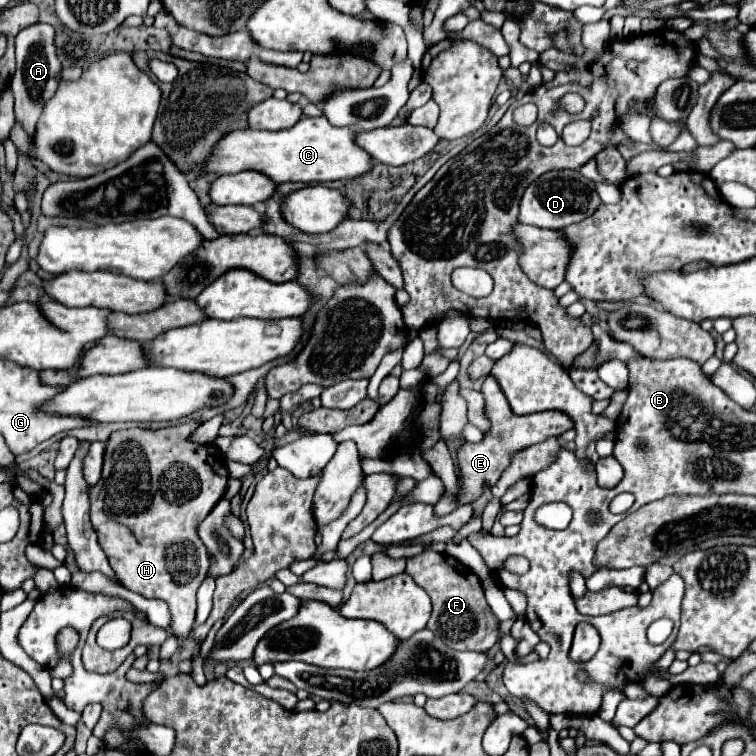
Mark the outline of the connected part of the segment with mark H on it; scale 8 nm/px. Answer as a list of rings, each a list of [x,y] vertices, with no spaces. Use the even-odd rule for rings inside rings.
[[[187,421],[167,429],[121,429],[109,435],[103,457],[103,473],[97,485],[89,485],[91,523],[97,531],[97,541],[105,551],[109,565],[117,581],[147,599],[161,599],[171,611],[171,633],[177,639],[185,639],[195,621],[195,593],[201,581],[207,577],[207,555],[203,541],[199,541],[197,525],[223,497],[229,471],[221,451],[215,445],[199,445],[189,441],[189,435],[199,427],[199,421]],[[167,499],[189,499],[185,503],[173,503]]]

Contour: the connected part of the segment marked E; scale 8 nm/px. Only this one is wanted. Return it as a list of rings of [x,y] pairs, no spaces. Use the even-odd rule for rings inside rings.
[[[489,375],[481,387],[485,397],[485,417],[489,419],[491,427],[483,433],[483,441],[479,443],[463,443],[459,447],[459,487],[457,487],[457,505],[473,503],[483,495],[485,487],[493,487],[501,473],[509,467],[511,455],[545,441],[547,437],[559,437],[563,431],[573,429],[573,423],[555,423],[555,411],[545,413],[531,413],[531,415],[513,415],[501,387]]]

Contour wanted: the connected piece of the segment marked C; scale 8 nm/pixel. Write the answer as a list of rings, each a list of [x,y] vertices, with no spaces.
[[[301,117],[297,125],[283,131],[231,131],[213,147],[209,163],[205,163],[205,175],[227,175],[239,171],[259,171],[275,183],[301,181],[301,183],[325,183],[325,181],[349,181],[367,173],[371,157],[353,143],[355,131],[349,127],[333,127],[325,117]]]

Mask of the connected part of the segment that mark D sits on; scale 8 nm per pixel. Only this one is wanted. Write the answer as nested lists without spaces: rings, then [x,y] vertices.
[[[561,169],[547,171],[537,181],[533,181],[519,203],[519,223],[535,225],[541,229],[563,229],[571,223],[577,223],[595,213],[599,207],[599,195],[595,193],[595,183],[585,179],[579,171]]]

